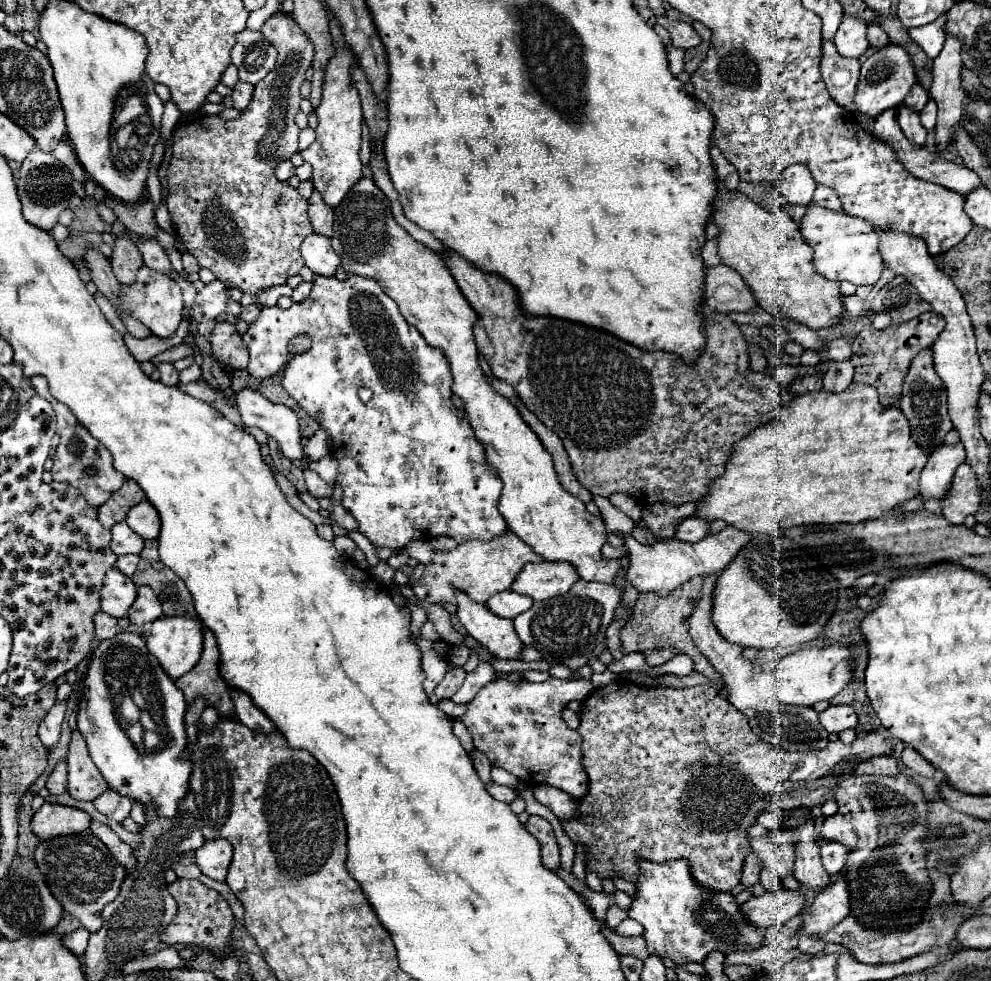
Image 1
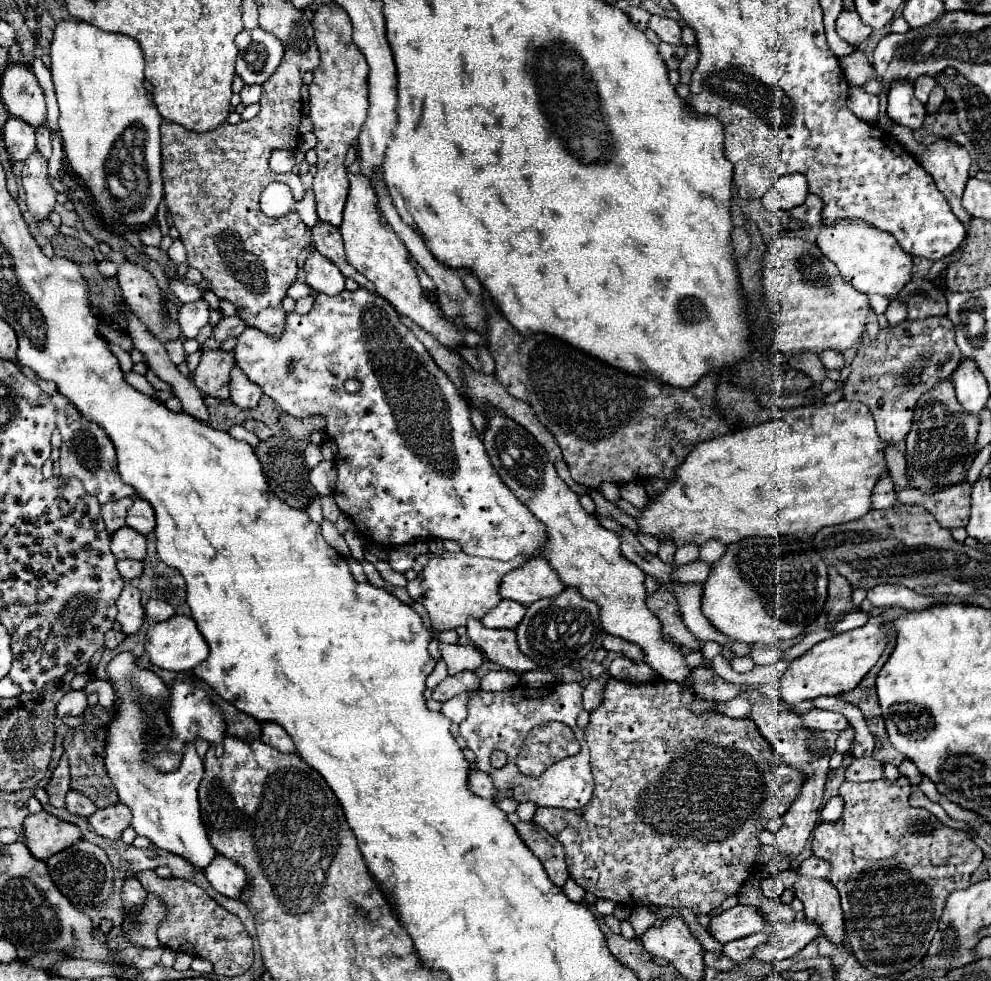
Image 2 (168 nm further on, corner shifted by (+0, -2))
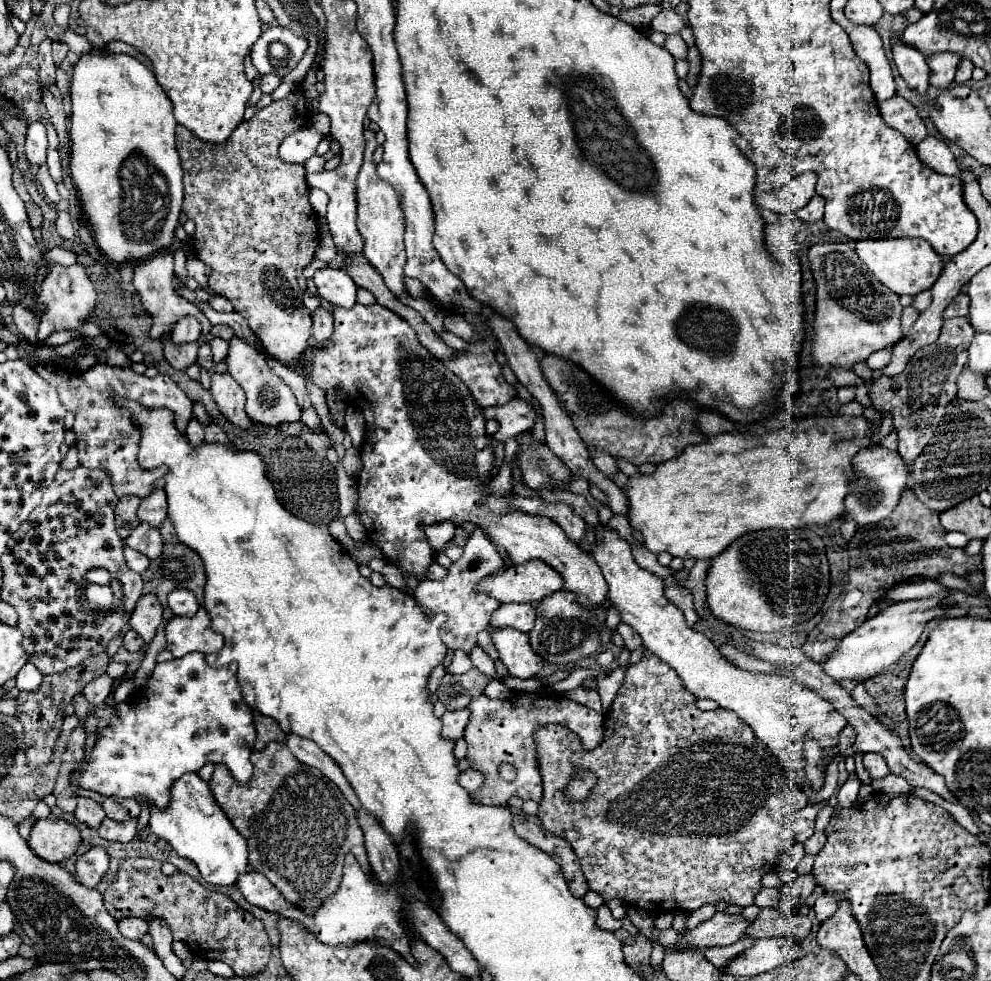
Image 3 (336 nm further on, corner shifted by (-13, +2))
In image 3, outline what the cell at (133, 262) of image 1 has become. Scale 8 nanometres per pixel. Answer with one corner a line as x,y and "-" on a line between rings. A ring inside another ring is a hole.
169,335
163,337
163,347
165,347
165,359
171,363
173,369
177,371
185,371
189,365
193,365
197,361
197,349
199,343
189,343
189,345
175,345
171,343

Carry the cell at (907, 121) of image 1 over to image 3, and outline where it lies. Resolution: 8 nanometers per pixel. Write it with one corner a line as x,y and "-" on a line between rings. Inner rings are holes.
893,37
893,61
901,77
911,85
911,89
925,93
929,87
929,67
925,55
915,47
909,47
901,37

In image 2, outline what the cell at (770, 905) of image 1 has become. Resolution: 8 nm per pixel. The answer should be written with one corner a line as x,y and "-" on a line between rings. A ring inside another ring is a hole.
740,903
712,917
710,923
710,935
720,943
742,939
758,931
768,931
768,921
754,907
740,905

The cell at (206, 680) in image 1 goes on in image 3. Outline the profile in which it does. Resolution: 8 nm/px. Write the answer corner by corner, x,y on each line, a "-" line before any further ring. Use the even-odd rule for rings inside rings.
257,711
253,713
253,719
255,719
255,727
257,727
257,741
255,741
257,751
263,751
267,747
267,743
271,743
271,741
279,741
279,735
281,735
281,741
285,741
285,733
281,731
277,721
263,717

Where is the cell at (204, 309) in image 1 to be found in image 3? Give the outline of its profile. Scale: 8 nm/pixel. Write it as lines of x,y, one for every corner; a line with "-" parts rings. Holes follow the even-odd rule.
183,317
183,319
175,325
175,329
173,329
173,333
171,333
171,341
177,343
177,345
193,343
193,341
199,339
199,335
201,335
201,325
199,325
199,321
197,321
195,317

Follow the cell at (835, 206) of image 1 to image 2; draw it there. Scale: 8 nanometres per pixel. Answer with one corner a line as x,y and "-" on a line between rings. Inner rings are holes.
808,195
806,197
806,201
800,205
800,207
796,207
796,209
792,209
790,213
796,217
796,219
800,219
800,221
806,221
806,223
810,223
810,225
820,225
822,223
822,199
818,197
818,195

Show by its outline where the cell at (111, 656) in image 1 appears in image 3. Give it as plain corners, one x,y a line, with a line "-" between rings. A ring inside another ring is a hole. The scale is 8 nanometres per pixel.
187,773
173,783
171,803
163,811
151,807
149,827
155,835
169,841
181,857
191,859
201,877
211,885
235,885
237,877
249,871
249,851
245,839
229,823
221,807
217,807
209,785
197,773

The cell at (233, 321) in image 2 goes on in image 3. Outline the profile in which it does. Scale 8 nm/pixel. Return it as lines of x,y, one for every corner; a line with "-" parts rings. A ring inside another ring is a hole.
213,325
211,331
209,331
209,335
207,335
207,343
209,343
213,337
221,337
221,339
229,341
229,337
233,337
233,335
235,335
233,329
229,329
227,325

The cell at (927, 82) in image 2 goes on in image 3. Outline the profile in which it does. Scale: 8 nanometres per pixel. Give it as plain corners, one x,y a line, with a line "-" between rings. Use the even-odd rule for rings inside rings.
943,51
937,55
929,55
927,63
931,69
931,85
939,89
947,89
955,79
955,71
961,63
961,57
957,53

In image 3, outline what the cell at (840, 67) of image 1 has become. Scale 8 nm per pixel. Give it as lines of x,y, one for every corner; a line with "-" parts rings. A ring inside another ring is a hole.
895,95
889,101
879,103
879,113
887,121
887,125
901,131
905,135
905,139
909,139
909,143
917,145
927,137
921,117
917,115
915,107
909,101
905,101
903,97

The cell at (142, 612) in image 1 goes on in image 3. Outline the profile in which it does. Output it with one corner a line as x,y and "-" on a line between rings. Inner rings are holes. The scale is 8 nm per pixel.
177,589
169,595
169,607
173,609
175,615
183,615
183,617
193,617
199,611
199,601
193,595
193,591
185,591
185,589

